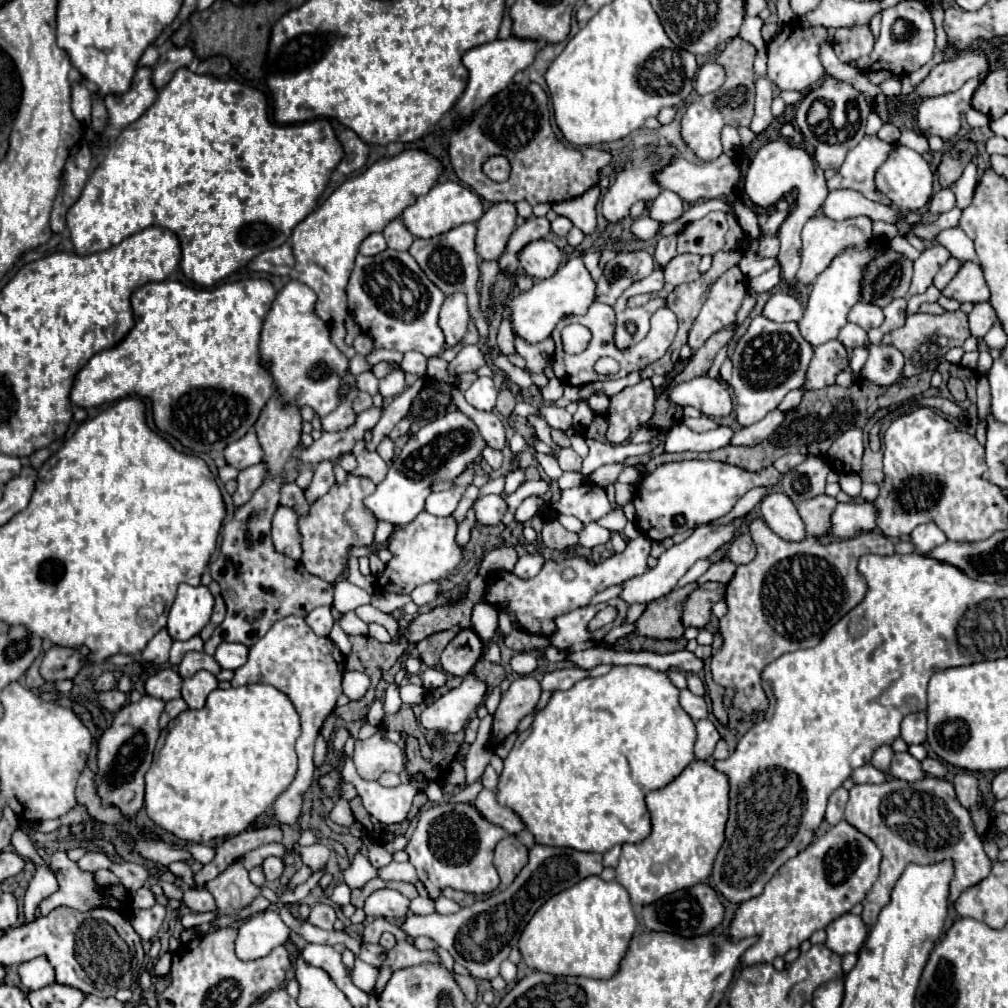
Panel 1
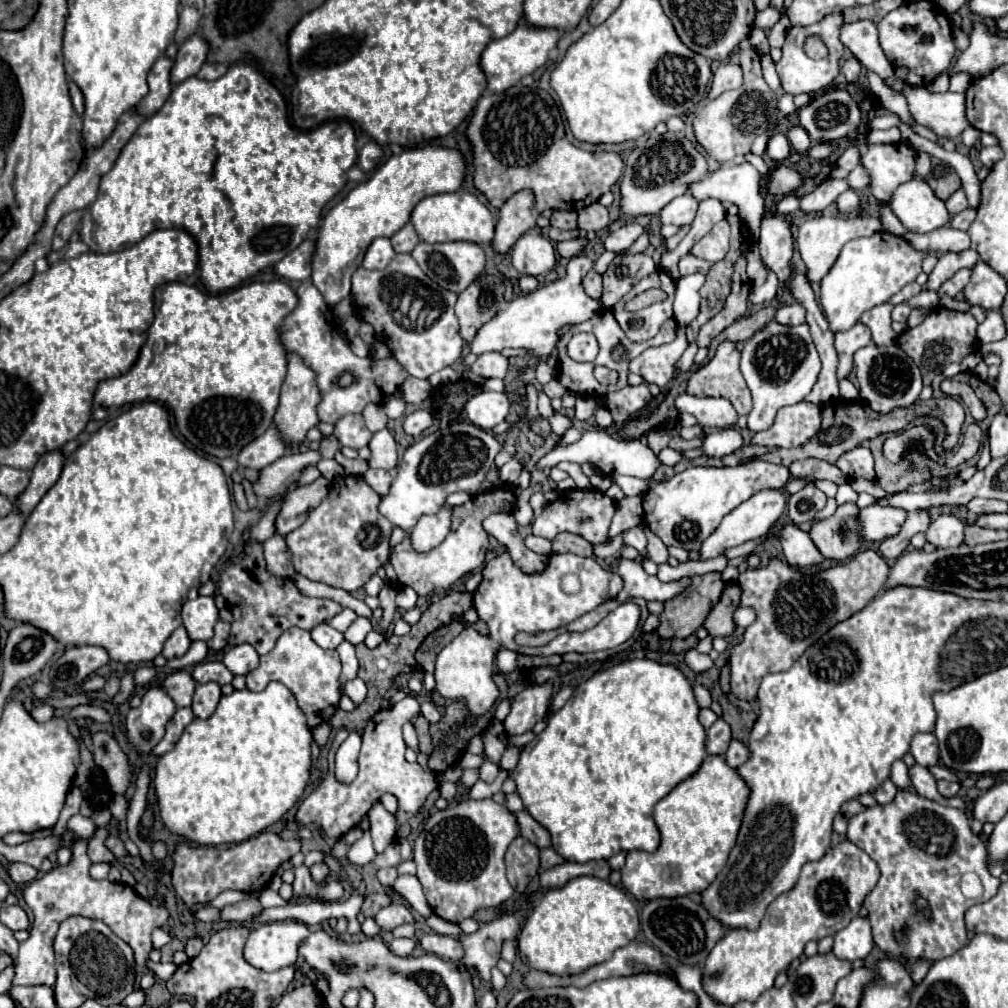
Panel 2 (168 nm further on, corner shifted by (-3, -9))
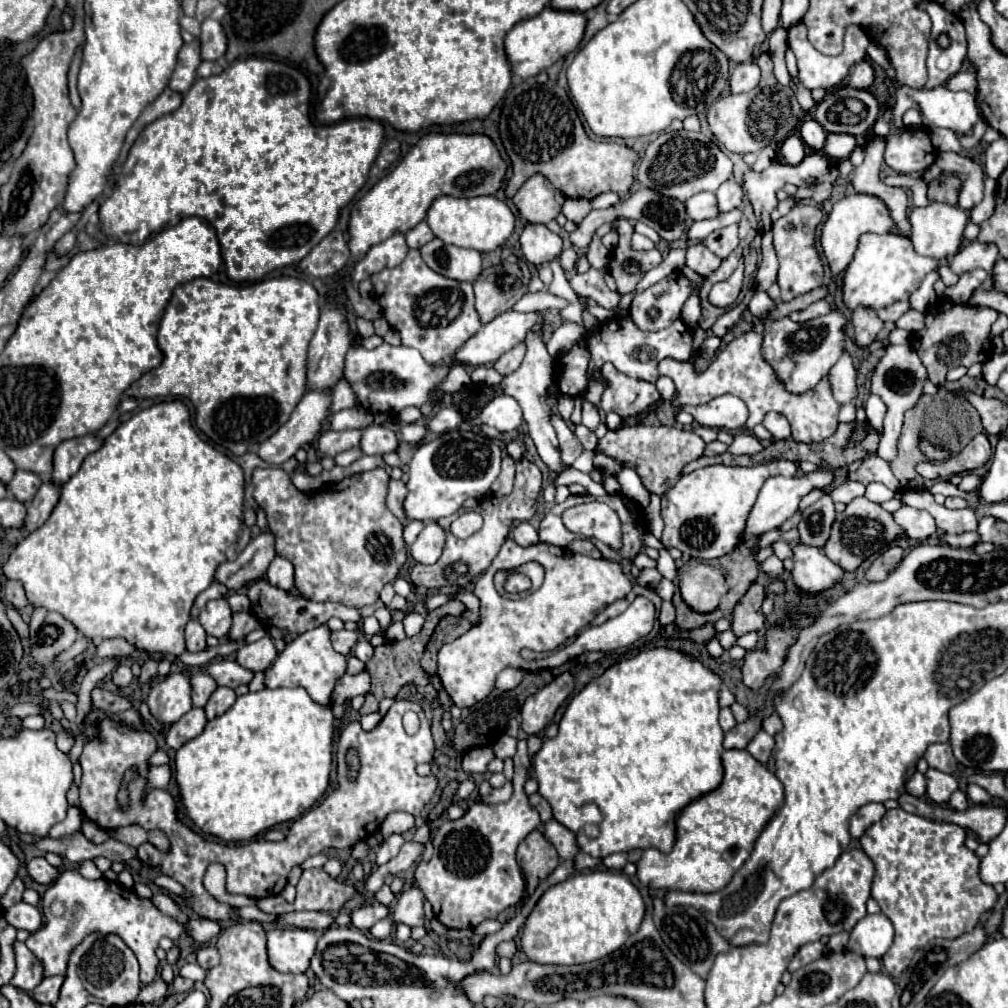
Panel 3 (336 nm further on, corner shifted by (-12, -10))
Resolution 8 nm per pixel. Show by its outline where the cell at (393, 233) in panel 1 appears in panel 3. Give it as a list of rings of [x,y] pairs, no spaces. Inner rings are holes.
[[[424,220],[418,226],[414,226],[412,230],[406,232],[406,244],[408,244],[408,248],[416,248],[416,250],[422,248],[432,238],[434,238],[434,234],[432,234],[432,230],[428,228],[428,224]]]

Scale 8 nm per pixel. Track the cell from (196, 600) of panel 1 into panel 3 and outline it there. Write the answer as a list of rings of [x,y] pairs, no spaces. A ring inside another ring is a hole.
[[[224,598],[210,600],[200,610],[198,622],[206,630],[206,634],[216,636],[216,638],[224,638],[228,634],[228,630],[230,630],[230,624],[232,624],[232,612],[230,612],[228,602]]]

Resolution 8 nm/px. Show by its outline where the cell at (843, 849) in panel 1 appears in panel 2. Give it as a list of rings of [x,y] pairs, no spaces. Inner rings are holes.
[[[843,841],[835,847],[831,847],[823,859],[811,861],[803,865],[799,881],[795,887],[783,895],[779,895],[769,907],[761,921],[761,927],[757,931],[745,931],[745,929],[731,929],[727,935],[713,947],[709,953],[701,973],[703,973],[703,989],[711,995],[715,1003],[733,1007],[739,1001],[755,1001],[763,991],[773,987],[773,981],[779,971],[789,967],[793,959],[797,959],[803,953],[803,947],[807,941],[823,939],[827,935],[835,935],[839,929],[843,929],[853,917],[857,917],[863,899],[867,893],[875,887],[879,881],[879,869],[877,863],[857,845],[851,841]]]

